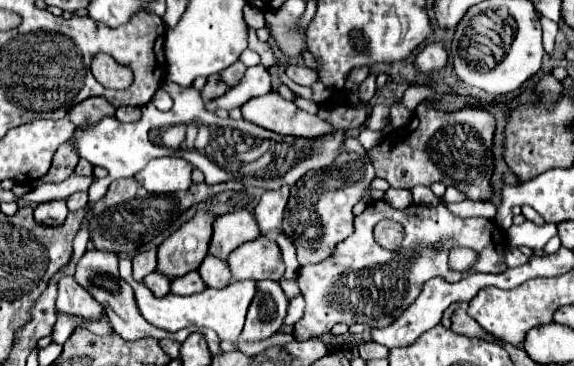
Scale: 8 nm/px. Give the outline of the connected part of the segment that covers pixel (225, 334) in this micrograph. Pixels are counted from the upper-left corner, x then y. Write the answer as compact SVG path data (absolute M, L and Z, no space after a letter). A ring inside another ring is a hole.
M121 259L118 269L121 277L133 287L139 313L145 317L145 321L149 321L157 329L171 331L171 333L179 331L177 327L181 327L181 329L185 329L185 327L207 327L207 329L213 329L219 335L221 341L225 341L225 339L227 341L237 341L239 339L243 323L245 323L247 307L253 301L255 291L257 291L257 281L247 279L247 281L233 281L225 289L207 287L203 293L195 293L195 295L187 295L187 297L173 295L173 293L167 293L165 297L155 297L151 293L151 289L147 289L143 283L137 283L133 279L129 259Z

